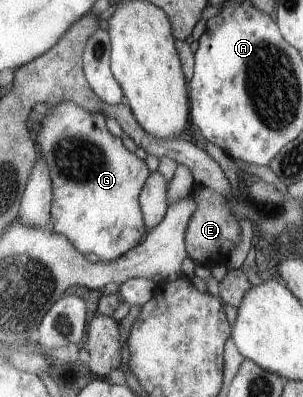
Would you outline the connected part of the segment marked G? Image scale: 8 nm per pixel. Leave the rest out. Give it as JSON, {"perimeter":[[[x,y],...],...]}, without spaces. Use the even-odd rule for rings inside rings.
{"perimeter":[[[72,101],[52,103],[42,117],[40,130],[32,135],[38,154],[45,158],[51,182],[49,228],[64,235],[82,254],[96,254],[98,260],[108,262],[135,247],[148,229],[143,223],[139,194],[149,175],[142,159],[129,152],[120,137],[114,137],[104,125],[102,113],[88,112]]]}

